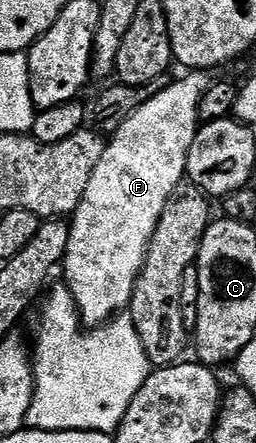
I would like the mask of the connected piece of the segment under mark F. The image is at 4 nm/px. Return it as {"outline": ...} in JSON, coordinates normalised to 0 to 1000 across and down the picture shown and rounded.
{"outline":[[[746,160],[715,181],[684,178],[652,199],[625,203],[625,212],[578,221],[547,248],[512,257],[500,275],[438,300],[406,339],[406,357],[391,357],[375,384],[359,384],[359,411],[344,411],[344,429],[328,429],[328,447],[270,499],[273,535],[250,589],[250,648],[281,664],[324,734],[406,731],[449,709],[504,698],[523,648],[625,501],[625,483],[641,483],[656,447],[672,447],[727,397],[734,339],[750,339],[750,312],[766,312],[781,287],[773,242],[813,196],[805,172],[801,160]]]}

